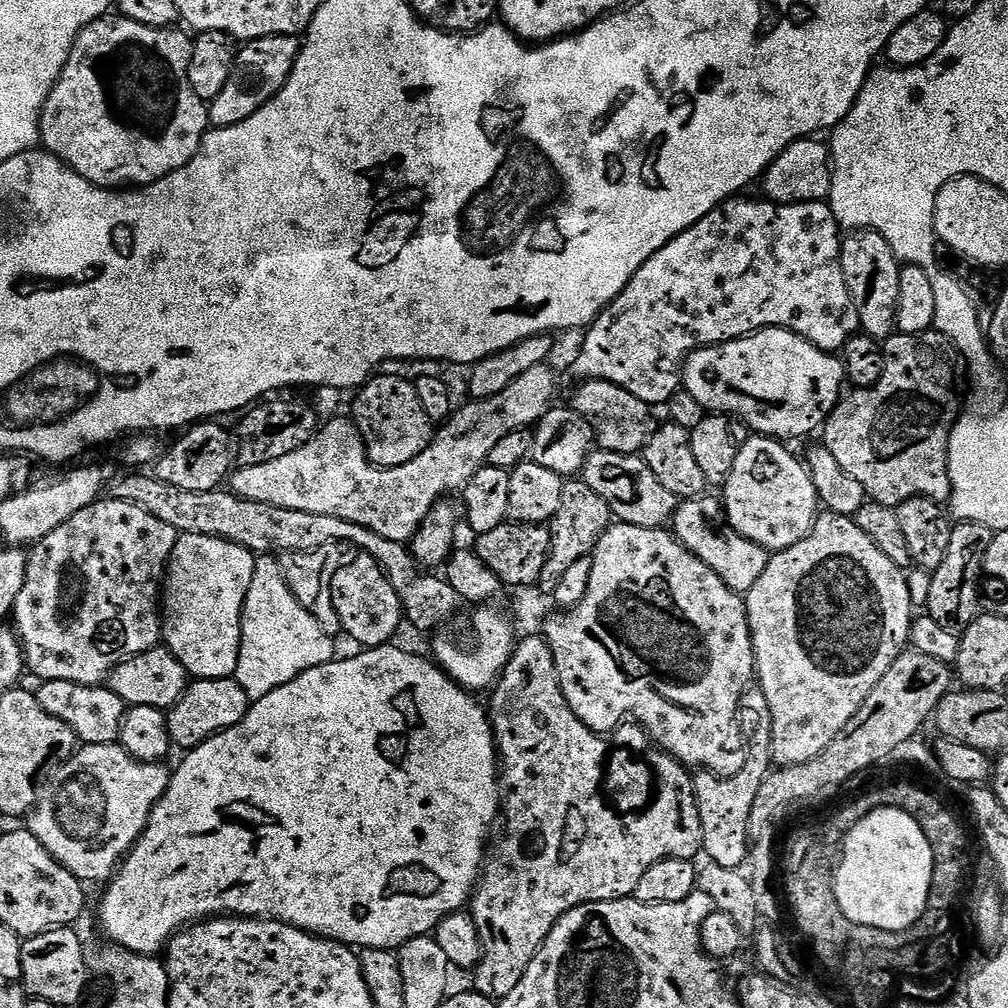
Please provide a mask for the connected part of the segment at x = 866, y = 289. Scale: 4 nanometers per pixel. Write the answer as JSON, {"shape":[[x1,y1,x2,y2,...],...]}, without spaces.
{"shape":[[852,230,840,241,842,278,850,290,850,298,858,310,863,335,873,336,881,342,896,332,896,311,898,310,898,278,901,261,896,259,890,242,882,234,867,230]]}

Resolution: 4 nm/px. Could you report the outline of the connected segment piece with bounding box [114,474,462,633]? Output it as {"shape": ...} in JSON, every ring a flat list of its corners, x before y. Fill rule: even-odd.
{"shape":[[152,474,128,475,132,476,126,477,117,486,115,499,142,506,142,510,154,514,154,518,162,518,166,526,174,526,178,534,221,536,223,540,249,548,254,554,313,552,319,548,336,546,332,544,340,544,343,540,357,544,361,553,374,557,382,566,384,573,388,575,390,586,394,586,398,594,407,623,409,620,420,632,435,633,440,630,435,628,450,623,455,618,456,611,462,607,458,590,454,590,454,586,450,586,450,582,443,575,429,574,421,570,408,544,390,542,390,538,382,538,360,524,333,516,306,514,302,510,286,510,282,506,259,504,253,500,244,500,231,490,195,492,182,490,179,486,170,486,170,482,162,482]]}

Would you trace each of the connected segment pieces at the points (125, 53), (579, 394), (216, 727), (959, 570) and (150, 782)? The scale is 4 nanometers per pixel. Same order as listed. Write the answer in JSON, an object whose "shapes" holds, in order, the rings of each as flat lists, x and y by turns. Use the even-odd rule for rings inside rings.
{"shapes":[[[119,14,101,16,90,22,76,35,72,53,68,55,66,66,62,70,60,80,54,86,50,98,44,104,44,113,40,115,40,139,43,147,64,161,82,178,86,178,99,188,120,190,125,186,147,186,155,180,166,178,174,170,186,166,200,153,200,144,204,141,204,133,210,128,210,108,190,84,190,58,192,57,193,37,187,31,179,32,179,27,155,28,142,22,134,22]],[[586,380,579,387,570,400,570,406,590,422,595,443,606,452,631,456,643,453,654,431,650,405,614,382]],[[231,676,226,678,210,678,209,680,193,679,188,688,178,698,178,702,167,709,166,723,168,739,183,750,191,750,202,746,210,737,230,730,230,726,238,726,242,718,246,718,250,701,246,690]],[[960,522,953,527,950,538,950,550,946,550,946,558,942,558,942,566,931,573,928,584,928,608,926,615,934,618,938,626,960,634,981,615,980,580,984,571,986,550,990,550,990,542,994,533,991,528,978,522]],[[117,742,115,744,85,744,77,747,76,752,66,761,59,765,60,768,48,780,48,785,43,785,42,791,39,793,36,807,32,809,26,820,26,827,29,832,34,834,34,838,38,838,38,842,42,842,42,846,46,846,46,850,50,850,53,858,62,866,66,866,66,870,70,870,82,882,88,880,101,880,107,882,116,874,116,869,120,867,125,856,131,852,132,847,136,845,136,840,144,832,144,828,148,825,150,814,154,810,154,806,162,798,162,794,166,794,168,789,168,781,170,779,169,769,164,769,165,765,160,762,145,762,142,760,133,760,132,755,126,751,123,744]]]}

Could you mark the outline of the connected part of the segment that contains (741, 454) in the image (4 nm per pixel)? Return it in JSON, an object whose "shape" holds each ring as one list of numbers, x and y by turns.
{"shape":[[759,434,749,435,749,440,745,439,740,445,738,450,738,458,734,458,734,470,728,475,728,481,722,486,722,508,726,513,726,518,728,514,728,520,732,525,730,525,731,531,738,533,739,536,745,536,746,539,754,542,758,546,768,549,769,553,775,554,786,550,790,546,794,546,798,542,802,542,802,538,806,538,806,534,810,534,812,527,816,525,816,518,818,515,818,497,816,494,816,487,812,481,812,473,808,471,805,461,800,460,791,452,789,445,787,443,781,442,770,436,762,436]]}

